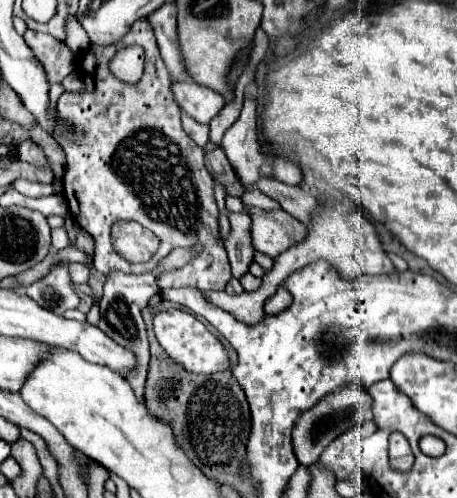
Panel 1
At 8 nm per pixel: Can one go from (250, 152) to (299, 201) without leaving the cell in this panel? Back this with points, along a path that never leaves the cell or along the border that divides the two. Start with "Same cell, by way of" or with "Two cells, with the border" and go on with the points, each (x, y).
Two cells, with the border (255, 187), (256, 182), (261, 177), (264, 176), (274, 177), (277, 181), (284, 182), (284, 184), (289, 184), (290, 186), (304, 186)

